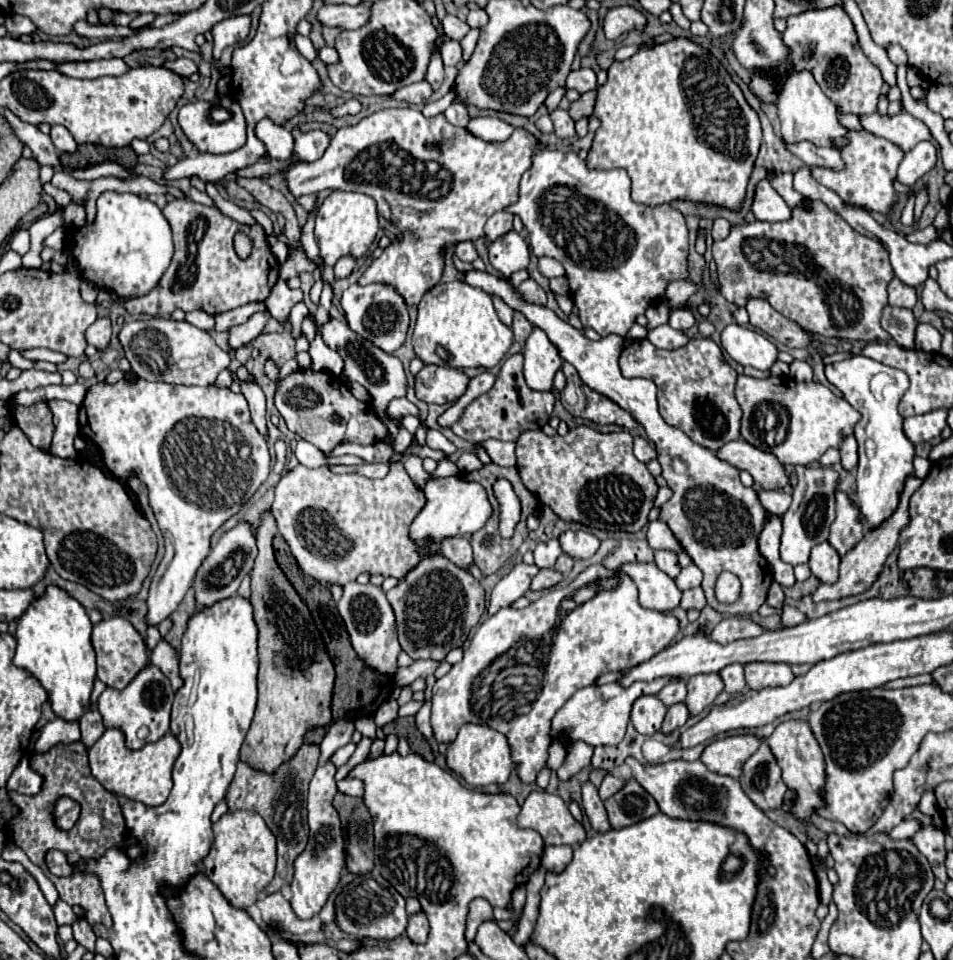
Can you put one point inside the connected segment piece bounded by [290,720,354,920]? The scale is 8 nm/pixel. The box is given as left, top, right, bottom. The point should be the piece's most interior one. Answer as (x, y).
(318, 870)

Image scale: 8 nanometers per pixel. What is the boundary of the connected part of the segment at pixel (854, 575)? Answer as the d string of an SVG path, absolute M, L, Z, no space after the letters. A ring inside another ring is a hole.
M910 476L910 480L906 480L906 492L902 494L902 500L898 504L898 512L894 512L894 516L890 516L890 520L886 520L886 524L882 524L882 528L878 528L878 532L866 532L864 534L864 538L842 558L838 580L834 584L820 582L818 588L812 592L812 600L814 602L840 600L840 598L848 598L848 596L854 596L854 594L864 592L866 588L870 588L870 584L874 582L874 576L878 576L878 572L882 570L882 564L886 562L886 556L894 550L894 546L898 542L898 532L910 520L908 518L908 502L910 502L910 496L918 490L920 484L922 484L922 480L918 480L916 476Z

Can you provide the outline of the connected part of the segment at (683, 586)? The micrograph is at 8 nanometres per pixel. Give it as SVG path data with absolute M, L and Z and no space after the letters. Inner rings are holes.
M688 564L686 568L680 570L680 574L676 576L676 586L680 590L688 590L688 588L694 588L694 586L700 586L702 582L702 572L696 564Z

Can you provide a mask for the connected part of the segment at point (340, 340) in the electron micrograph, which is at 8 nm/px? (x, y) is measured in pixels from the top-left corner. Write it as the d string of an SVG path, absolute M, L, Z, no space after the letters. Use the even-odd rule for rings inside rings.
M330 318L326 324L320 326L320 332L322 332L322 338L326 342L326 346L334 348L342 360L344 360L344 370L342 370L342 378L346 382L358 382L362 384L368 394L374 398L374 408L376 408L376 414L382 418L382 422L390 428L390 440L386 440L388 444L394 442L396 434L398 434L398 426L394 420L386 420L384 418L384 410L386 410L386 404L392 400L392 398L400 398L400 396L406 396L406 388L408 388L408 382L406 382L406 374L402 370L402 362L392 356L392 354L386 354L382 352L378 346L370 344L366 338L358 336L356 332L352 332L348 328L348 324L344 320L338 320L338 318Z

